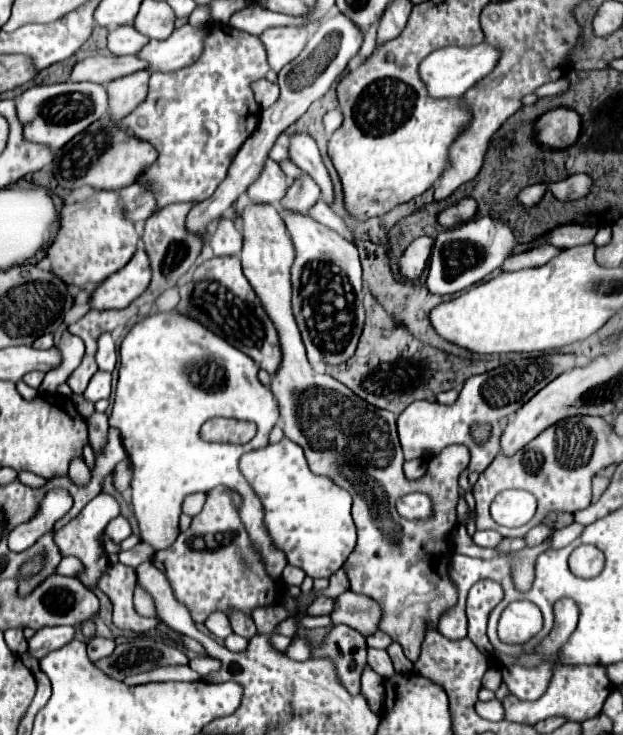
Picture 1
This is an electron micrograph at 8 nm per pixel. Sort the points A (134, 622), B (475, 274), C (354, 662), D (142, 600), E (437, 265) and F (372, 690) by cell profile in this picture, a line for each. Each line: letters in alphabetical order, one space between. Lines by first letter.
A
B E
C
D
F

